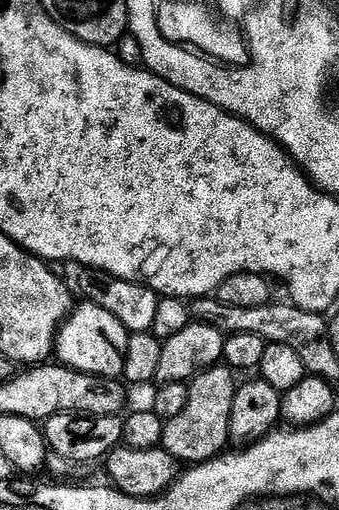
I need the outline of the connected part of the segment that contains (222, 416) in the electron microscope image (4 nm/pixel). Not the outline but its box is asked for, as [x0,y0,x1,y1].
[161,367,236,463]

